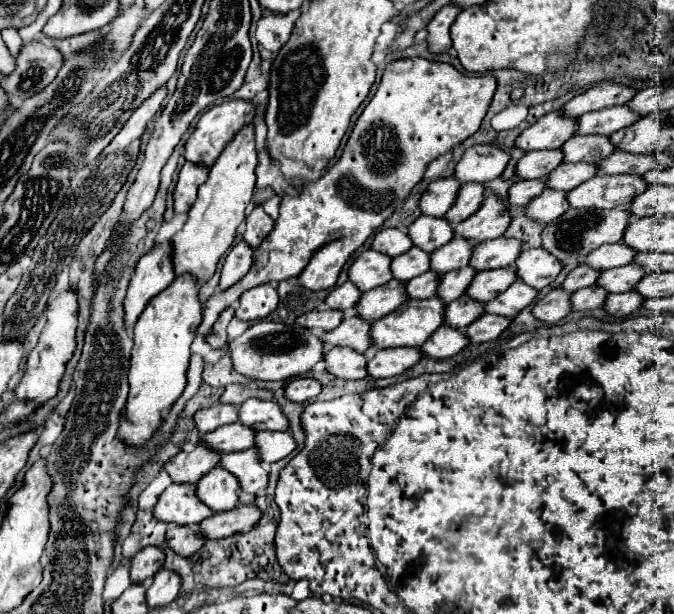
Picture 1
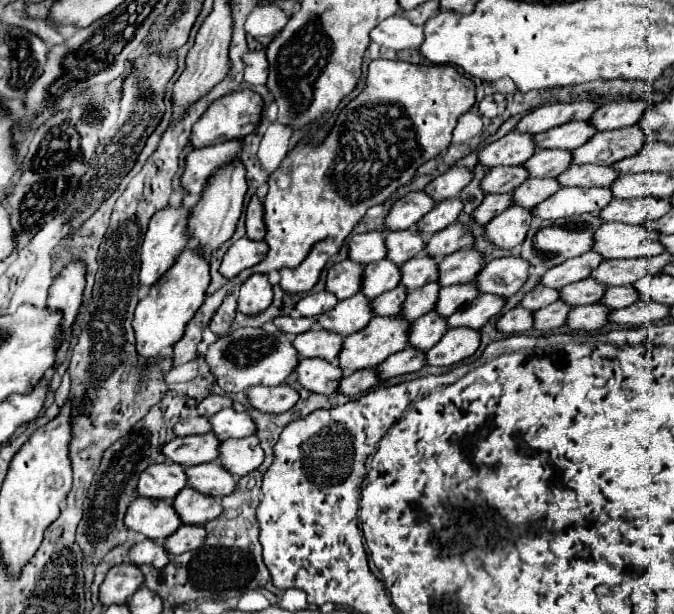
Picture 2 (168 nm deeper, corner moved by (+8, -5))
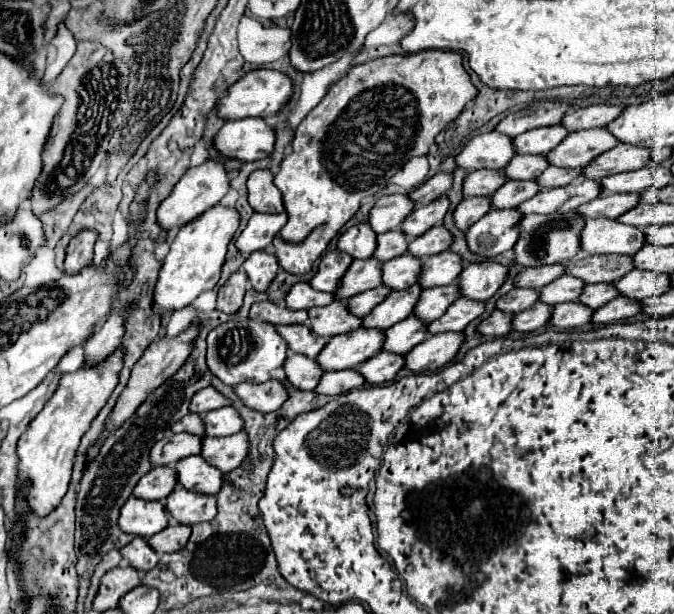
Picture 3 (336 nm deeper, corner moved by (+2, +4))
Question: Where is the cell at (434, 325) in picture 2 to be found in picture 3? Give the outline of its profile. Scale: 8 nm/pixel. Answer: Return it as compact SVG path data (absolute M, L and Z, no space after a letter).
M410 314L406 320L394 324L386 330L384 350L394 354L406 354L428 336L428 324L420 320L416 314Z

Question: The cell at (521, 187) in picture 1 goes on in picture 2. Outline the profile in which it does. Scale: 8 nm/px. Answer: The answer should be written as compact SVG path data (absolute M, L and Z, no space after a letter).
M486 195L484 201L472 211L472 219L478 225L486 225L492 217L496 217L504 209L508 209L510 203L512 203L510 195Z

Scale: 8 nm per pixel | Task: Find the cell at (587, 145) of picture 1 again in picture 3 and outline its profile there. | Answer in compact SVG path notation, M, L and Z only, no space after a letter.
M516 154L504 168L510 180L534 180L550 166L546 156L540 154Z

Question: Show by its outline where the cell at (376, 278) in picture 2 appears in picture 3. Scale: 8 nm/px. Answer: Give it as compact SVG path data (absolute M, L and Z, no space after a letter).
M378 258L354 260L354 264L350 266L350 272L346 272L342 280L342 288L338 288L334 296L352 298L360 292L366 292L378 286L382 286L382 262Z

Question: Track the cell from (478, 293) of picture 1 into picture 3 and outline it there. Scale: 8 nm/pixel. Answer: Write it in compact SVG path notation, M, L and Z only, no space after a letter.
M458 284L426 288L426 290L422 290L420 302L418 302L418 308L414 308L414 314L426 322L434 322L458 298L460 298L460 286Z

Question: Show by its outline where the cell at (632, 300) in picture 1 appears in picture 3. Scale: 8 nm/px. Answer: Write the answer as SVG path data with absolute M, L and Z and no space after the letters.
M566 302L566 304L556 304L550 322L558 328L578 328L590 322L590 316L594 310L582 302Z

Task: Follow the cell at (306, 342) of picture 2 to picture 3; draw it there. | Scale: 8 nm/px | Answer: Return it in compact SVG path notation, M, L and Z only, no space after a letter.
M294 324L294 326L278 326L282 338L288 342L288 348L298 354L306 354L308 358L316 358L322 348L326 346L326 338L316 336L310 332L308 324Z

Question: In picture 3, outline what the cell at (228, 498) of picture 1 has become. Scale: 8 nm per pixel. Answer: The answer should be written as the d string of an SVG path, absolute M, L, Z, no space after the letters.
M176 486L172 496L166 500L166 510L176 522L192 526L196 522L212 520L218 512L218 504L216 496L190 492L182 486Z

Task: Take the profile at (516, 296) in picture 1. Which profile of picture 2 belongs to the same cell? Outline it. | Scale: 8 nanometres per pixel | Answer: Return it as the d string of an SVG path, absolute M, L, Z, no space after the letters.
M478 295L476 301L464 305L464 309L458 309L456 313L452 313L452 317L446 319L446 325L450 329L454 327L470 327L470 329L482 329L484 323L496 315L502 305L504 305L504 297L496 297L496 295Z

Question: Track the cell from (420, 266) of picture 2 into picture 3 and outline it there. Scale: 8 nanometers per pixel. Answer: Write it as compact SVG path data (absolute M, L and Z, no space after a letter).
M412 254L396 256L394 260L384 262L382 266L382 278L384 284L392 290L404 290L410 288L410 284L418 282L418 276L422 274L422 260L418 260Z

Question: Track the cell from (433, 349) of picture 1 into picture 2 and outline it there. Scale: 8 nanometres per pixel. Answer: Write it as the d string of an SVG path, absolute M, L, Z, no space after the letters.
M406 347L400 353L394 353L392 357L384 359L380 363L380 367L376 367L374 371L380 377L380 381L386 381L390 377L398 377L398 375L404 375L404 373L418 371L418 369L424 367L424 363L426 363L424 353L420 353L412 347Z

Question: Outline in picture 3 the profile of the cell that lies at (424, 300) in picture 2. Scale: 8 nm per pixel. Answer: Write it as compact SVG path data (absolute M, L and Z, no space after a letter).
M414 284L406 290L400 290L400 292L392 292L382 304L378 304L362 322L362 326L368 326L368 328L390 328L394 326L396 322L404 320L406 316L412 314L414 306L418 304L420 300L420 294L422 294L422 286L420 284Z

